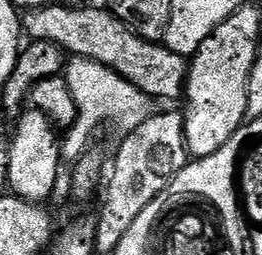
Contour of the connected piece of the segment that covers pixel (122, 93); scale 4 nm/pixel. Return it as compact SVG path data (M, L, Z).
M73 58L66 63L63 73L67 86L71 86L71 94L79 105L77 122L73 125L72 135L89 136L100 124L118 124L122 133L128 134L140 126L151 114L150 97L143 95L127 78L115 74L107 66L94 60Z

